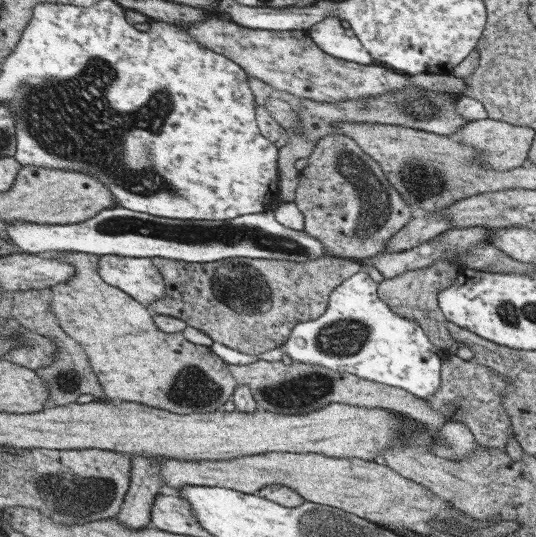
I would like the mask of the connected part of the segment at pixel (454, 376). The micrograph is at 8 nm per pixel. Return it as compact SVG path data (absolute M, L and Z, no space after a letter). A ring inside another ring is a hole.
M449 356L445 362L441 362L441 386L439 390L427 400L429 408L435 408L445 420L463 422L477 444L491 446L503 450L507 446L507 438L513 436L511 422L507 420L507 414L501 406L503 390L509 384L489 370L487 366L481 366L477 360L463 360L457 356Z

